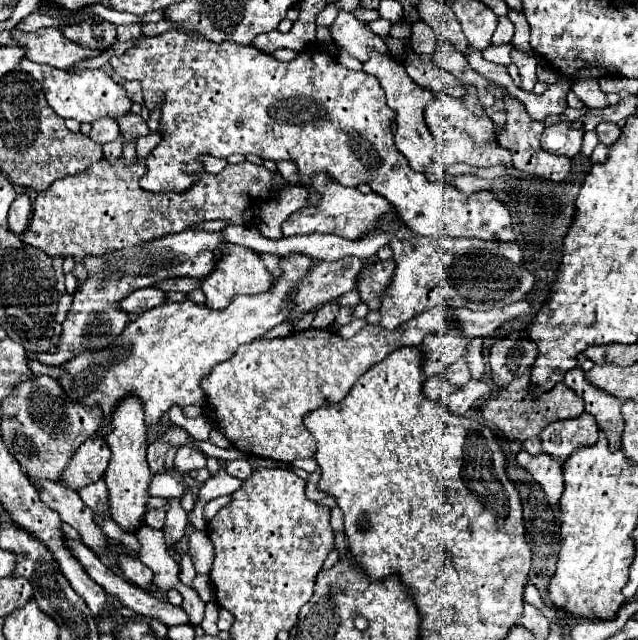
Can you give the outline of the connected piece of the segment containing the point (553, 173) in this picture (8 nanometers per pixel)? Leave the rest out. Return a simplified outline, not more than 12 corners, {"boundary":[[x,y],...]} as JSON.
{"boundary":[[505,95],[497,141],[527,175],[563,181],[571,159],[541,149],[545,125]]}

